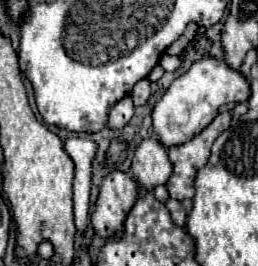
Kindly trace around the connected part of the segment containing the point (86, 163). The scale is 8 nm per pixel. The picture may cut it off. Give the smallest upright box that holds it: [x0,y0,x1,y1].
[65,138,97,230]

